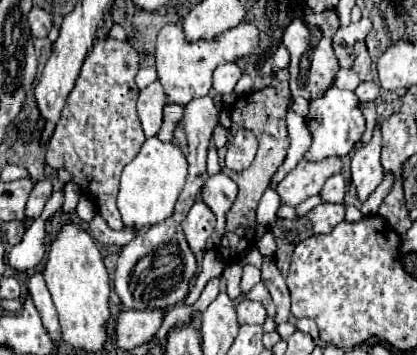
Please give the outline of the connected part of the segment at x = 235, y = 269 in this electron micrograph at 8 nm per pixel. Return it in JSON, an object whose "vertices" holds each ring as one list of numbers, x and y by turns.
{"vertices":[[236,261,236,263,230,263,224,271,224,277,228,281,228,295,232,299,236,299,242,291,240,291,240,277,242,277,242,263]]}

